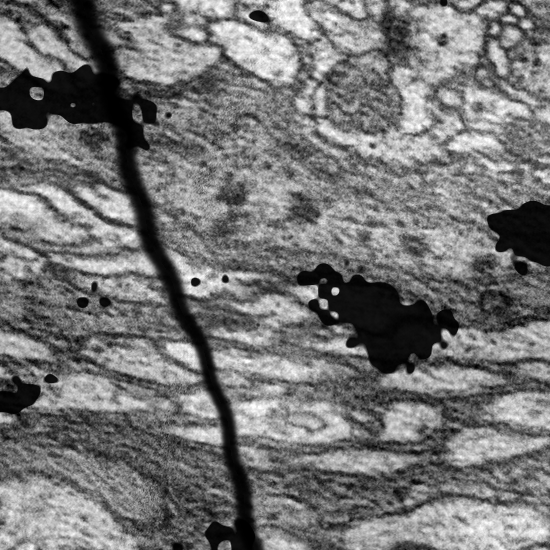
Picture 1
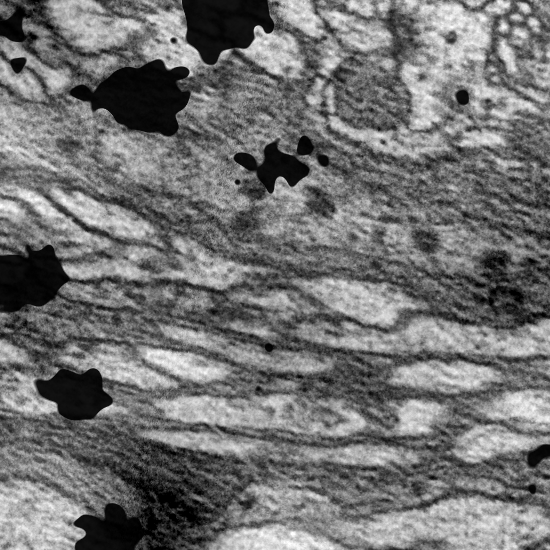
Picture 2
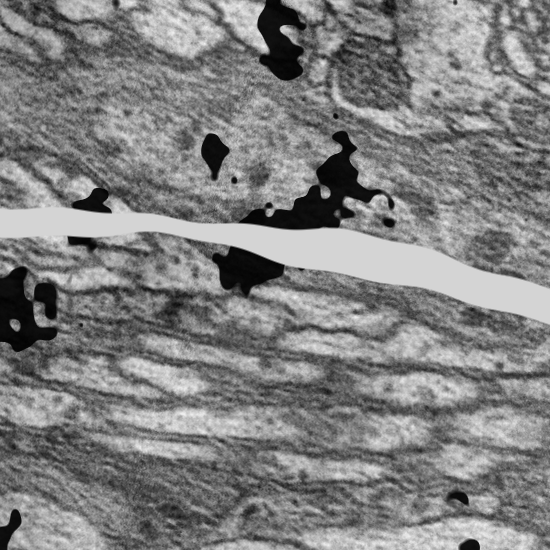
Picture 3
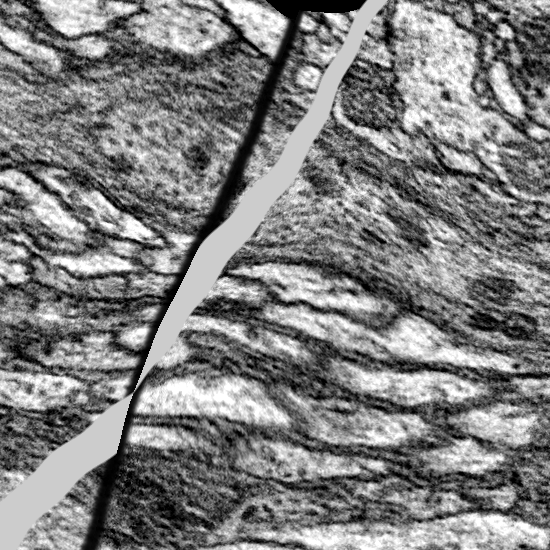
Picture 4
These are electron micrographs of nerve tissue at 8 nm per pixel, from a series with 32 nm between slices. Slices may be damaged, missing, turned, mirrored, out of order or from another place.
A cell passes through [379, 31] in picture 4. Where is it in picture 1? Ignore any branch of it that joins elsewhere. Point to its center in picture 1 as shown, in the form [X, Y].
[353, 4]

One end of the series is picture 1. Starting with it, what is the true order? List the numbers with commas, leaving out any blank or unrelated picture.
1, 2, 3, 4

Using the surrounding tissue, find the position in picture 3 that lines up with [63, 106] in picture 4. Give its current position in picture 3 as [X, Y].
[59, 89]

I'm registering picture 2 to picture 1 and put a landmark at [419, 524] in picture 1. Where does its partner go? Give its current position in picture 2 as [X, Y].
[436, 519]

